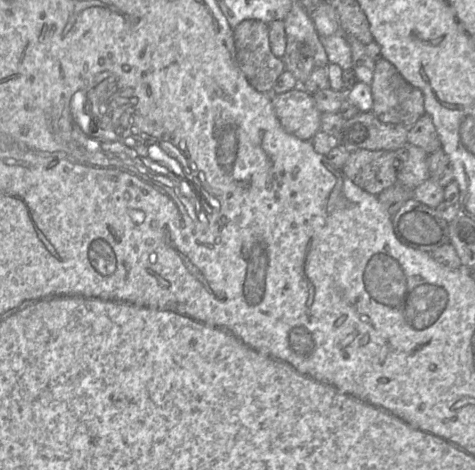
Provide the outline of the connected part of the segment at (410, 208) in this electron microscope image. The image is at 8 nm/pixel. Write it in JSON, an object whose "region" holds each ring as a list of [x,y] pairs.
{"region":[[[415,199],[407,200],[391,220],[397,239],[408,247],[430,253],[450,243],[448,222]]]}

